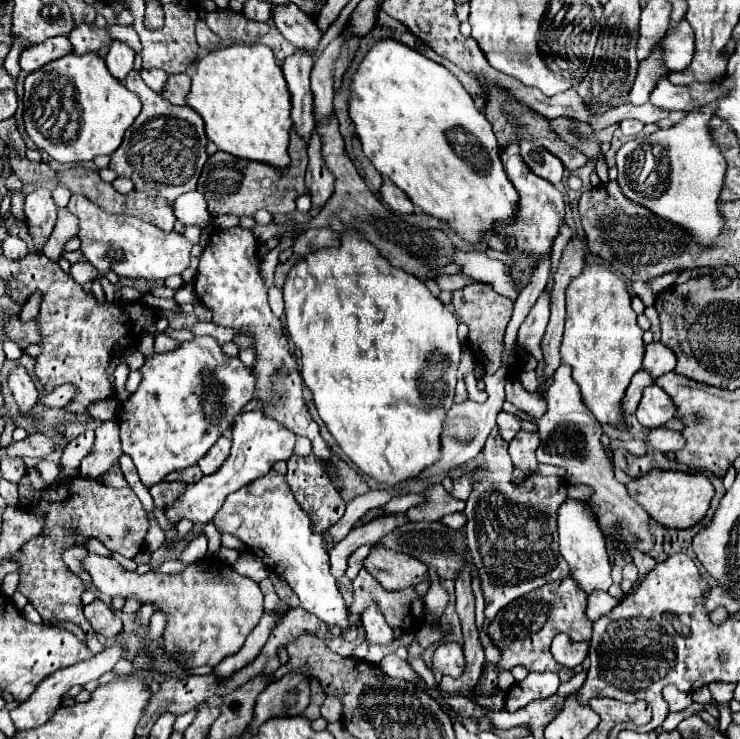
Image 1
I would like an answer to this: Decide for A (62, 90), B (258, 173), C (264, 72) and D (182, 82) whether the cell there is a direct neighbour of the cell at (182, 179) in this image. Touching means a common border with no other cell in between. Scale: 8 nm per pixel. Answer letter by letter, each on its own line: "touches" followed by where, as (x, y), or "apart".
A: touches (136, 116)
B: touches (200, 172)
C: touches (200, 117)
D: touches (172, 103)

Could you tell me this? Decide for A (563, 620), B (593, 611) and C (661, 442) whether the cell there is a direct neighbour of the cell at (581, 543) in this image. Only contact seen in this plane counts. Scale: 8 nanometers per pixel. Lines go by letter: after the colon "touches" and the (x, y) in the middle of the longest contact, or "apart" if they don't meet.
A: touches (578, 585)
B: touches (598, 589)
C: apart

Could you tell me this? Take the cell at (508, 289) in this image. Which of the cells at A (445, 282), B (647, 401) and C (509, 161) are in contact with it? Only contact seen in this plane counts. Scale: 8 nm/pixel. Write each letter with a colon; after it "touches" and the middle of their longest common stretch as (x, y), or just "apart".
A: touches (467, 276)
B: apart
C: touches (514, 278)

